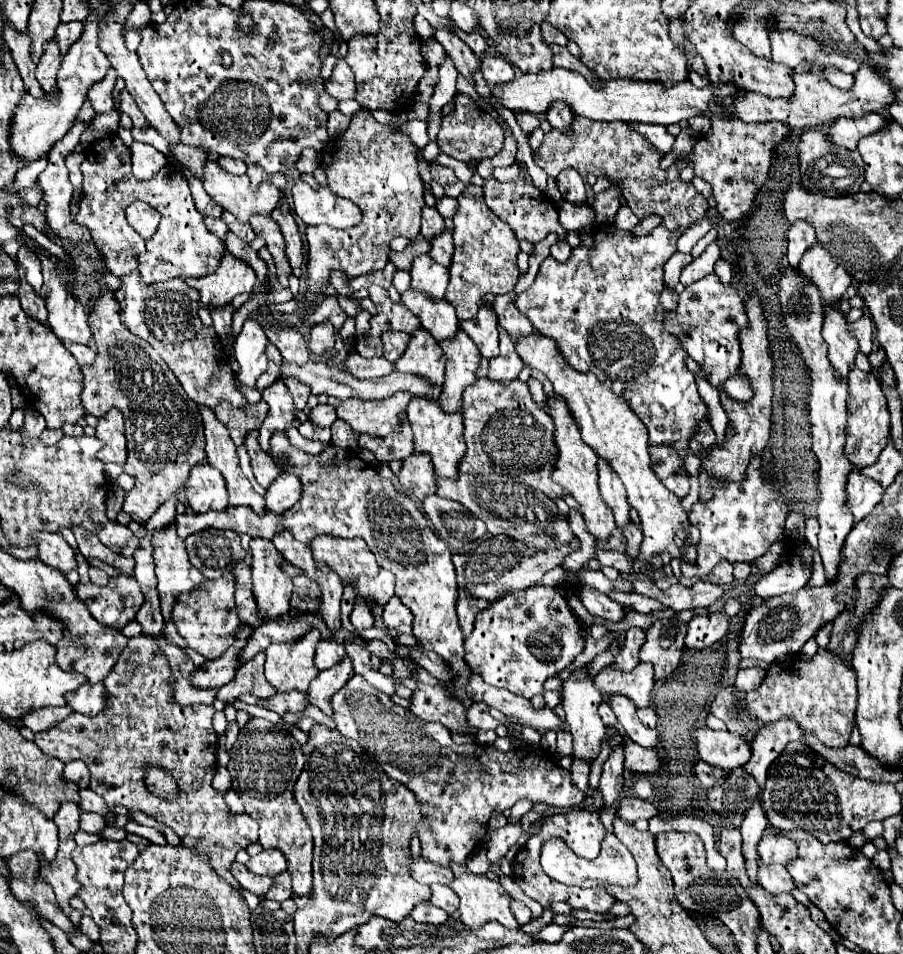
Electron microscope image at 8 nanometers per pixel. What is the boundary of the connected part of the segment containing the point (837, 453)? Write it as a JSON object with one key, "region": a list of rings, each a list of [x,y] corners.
{"region":[[[787,268],[779,280],[779,306],[789,328],[791,340],[797,344],[801,356],[811,374],[811,396],[809,396],[809,422],[811,422],[811,438],[813,452],[819,460],[819,502],[817,502],[817,518],[819,518],[819,556],[823,560],[827,582],[835,582],[839,578],[839,562],[843,562],[843,540],[853,528],[853,516],[847,508],[847,476],[853,470],[851,460],[843,456],[845,444],[845,424],[847,424],[847,382],[835,378],[833,366],[827,360],[827,344],[821,336],[823,324],[823,302],[819,298],[819,290],[809,284],[795,268]]]}

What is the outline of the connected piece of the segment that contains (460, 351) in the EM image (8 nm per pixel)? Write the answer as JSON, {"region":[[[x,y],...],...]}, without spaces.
{"region":[[[459,330],[453,340],[441,342],[441,350],[447,356],[445,362],[445,382],[437,404],[443,412],[453,414],[463,408],[463,390],[477,380],[477,370],[481,366],[481,356],[475,344]]]}

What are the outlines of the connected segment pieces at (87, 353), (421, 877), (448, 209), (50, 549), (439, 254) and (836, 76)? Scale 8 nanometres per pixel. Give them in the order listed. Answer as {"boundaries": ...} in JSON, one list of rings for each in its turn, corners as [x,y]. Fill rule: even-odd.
{"boundaries":[[[[65,342],[65,348],[75,356],[77,364],[87,366],[95,360],[95,352],[89,350],[89,346],[81,346],[81,344],[73,344],[73,342]]],[[[421,856],[411,860],[411,874],[421,884],[435,884],[435,882],[439,882],[439,884],[451,886],[451,880],[453,880],[453,872],[449,868],[431,864],[431,862],[423,860]]],[[[443,196],[437,206],[435,206],[445,218],[453,218],[455,216],[455,208],[457,208],[457,200],[455,198],[449,198],[449,196]]],[[[35,532],[37,538],[37,558],[45,562],[47,566],[59,568],[63,572],[77,570],[77,560],[71,550],[71,546],[65,542],[61,534],[51,534],[51,532]]],[[[445,230],[445,232],[439,234],[437,238],[433,238],[431,244],[433,244],[433,248],[431,248],[429,256],[431,256],[435,262],[439,262],[439,264],[443,264],[445,268],[449,268],[449,264],[451,264],[451,252],[453,252],[451,232]]],[[[827,66],[827,68],[823,68],[823,72],[825,72],[827,82],[829,82],[829,84],[833,84],[835,88],[849,90],[849,88],[853,86],[853,76],[851,76],[851,74],[841,72],[841,70],[839,70],[839,68],[835,68],[835,66]]]]}

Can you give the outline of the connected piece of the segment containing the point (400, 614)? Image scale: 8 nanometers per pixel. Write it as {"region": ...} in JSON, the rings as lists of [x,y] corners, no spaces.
{"region":[[[393,596],[387,606],[385,606],[385,612],[383,612],[383,622],[385,626],[391,630],[391,632],[397,632],[397,634],[409,634],[411,632],[411,622],[413,616],[411,616],[411,610],[397,598]]]}

